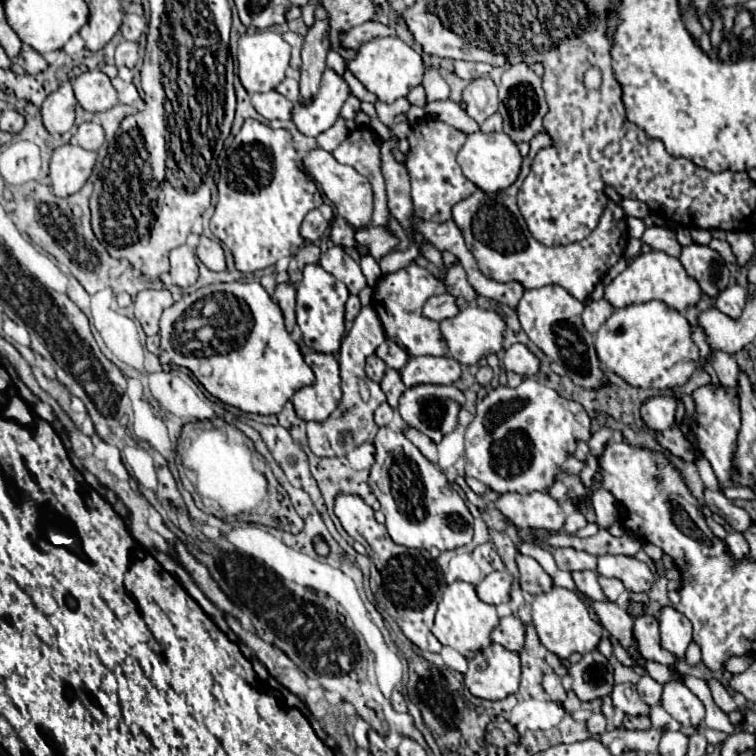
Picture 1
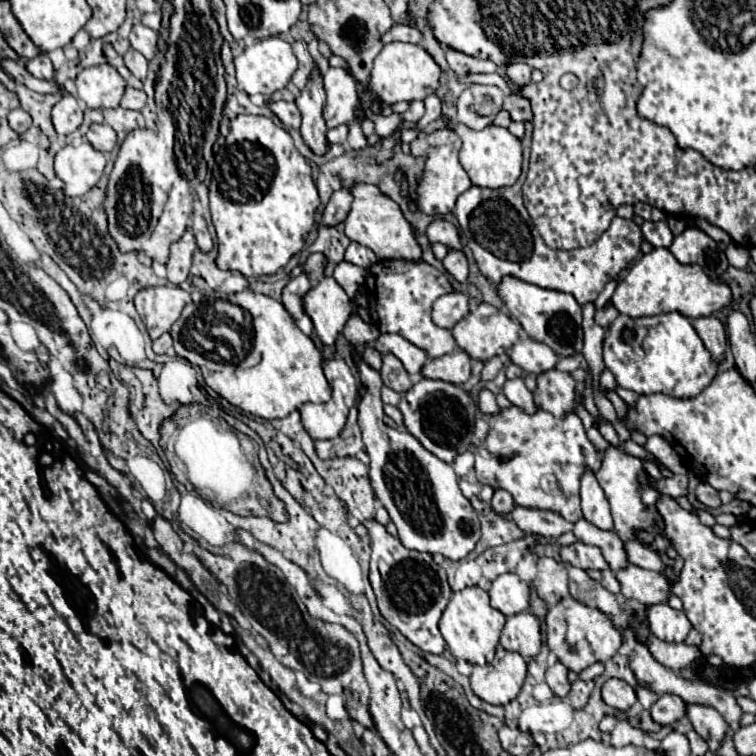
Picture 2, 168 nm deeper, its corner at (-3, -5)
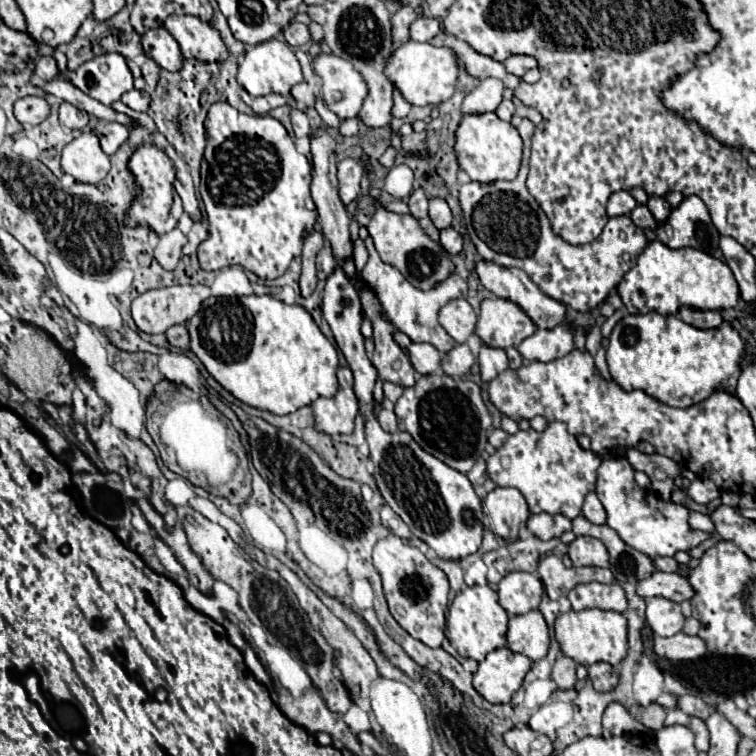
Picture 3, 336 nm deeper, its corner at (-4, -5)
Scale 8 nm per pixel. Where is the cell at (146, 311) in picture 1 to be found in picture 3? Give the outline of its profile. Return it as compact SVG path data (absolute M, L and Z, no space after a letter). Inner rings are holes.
M199 284L199 292L193 286L169 286L169 288L157 288L147 290L139 294L131 304L131 314L141 332L147 334L163 334L167 328L175 324L185 324L191 316L195 316L201 310L201 302L209 298L209 288Z

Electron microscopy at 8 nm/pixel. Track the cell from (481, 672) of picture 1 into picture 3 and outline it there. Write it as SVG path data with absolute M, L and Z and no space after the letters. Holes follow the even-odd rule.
M509 648L493 650L491 654L487 654L487 658L483 662L479 662L479 670L473 676L475 690L485 700L489 700L491 704L507 704L507 702L511 702L513 694L521 688L523 678L529 672L529 668L531 668L531 660L527 656L517 654L517 652L511 652Z

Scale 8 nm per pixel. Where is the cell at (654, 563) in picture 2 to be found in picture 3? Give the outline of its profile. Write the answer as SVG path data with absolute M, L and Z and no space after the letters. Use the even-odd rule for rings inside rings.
M655 558L653 564L655 564L655 570L659 572L677 572L679 568L679 564L673 558Z

